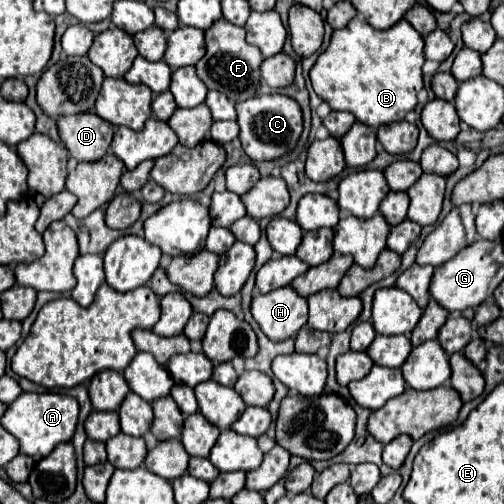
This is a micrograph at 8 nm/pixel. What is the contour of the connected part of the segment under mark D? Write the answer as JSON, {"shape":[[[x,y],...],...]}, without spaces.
{"shape":[[[80,112],[76,116],[64,116],[56,120],[58,134],[68,152],[78,160],[100,160],[114,136],[114,126],[96,116],[94,112]]]}

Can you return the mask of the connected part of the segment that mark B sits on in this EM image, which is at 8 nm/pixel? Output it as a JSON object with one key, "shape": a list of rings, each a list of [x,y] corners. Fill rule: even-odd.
{"shape":[[[360,14],[348,22],[348,26],[334,30],[328,48],[318,56],[316,64],[310,70],[310,82],[314,92],[330,104],[332,110],[352,112],[358,122],[366,126],[380,126],[390,122],[404,120],[406,112],[414,110],[416,94],[422,90],[422,64],[424,64],[424,40],[422,36],[408,24],[408,20],[396,22],[388,30],[372,28]]]}

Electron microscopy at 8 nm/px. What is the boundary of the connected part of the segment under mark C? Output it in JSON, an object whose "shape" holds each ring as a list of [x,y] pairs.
{"shape":[[[282,94],[254,96],[236,104],[240,142],[252,160],[276,160],[290,152],[302,134],[302,112],[296,100]]]}

